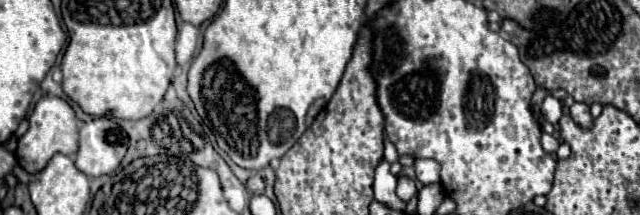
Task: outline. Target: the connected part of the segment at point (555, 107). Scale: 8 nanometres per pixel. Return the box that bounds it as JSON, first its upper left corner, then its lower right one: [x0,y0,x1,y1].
[541,94,563,124]

